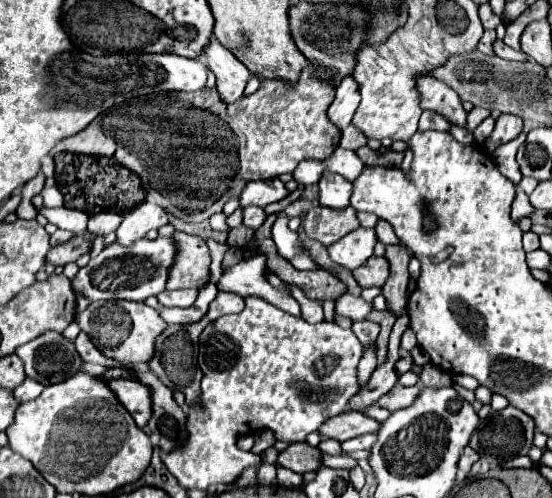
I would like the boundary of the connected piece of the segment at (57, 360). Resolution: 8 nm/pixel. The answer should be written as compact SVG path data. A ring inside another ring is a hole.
M42 332L42 336L18 346L16 356L24 362L26 376L44 386L68 380L84 366L74 342L66 340L60 332Z

